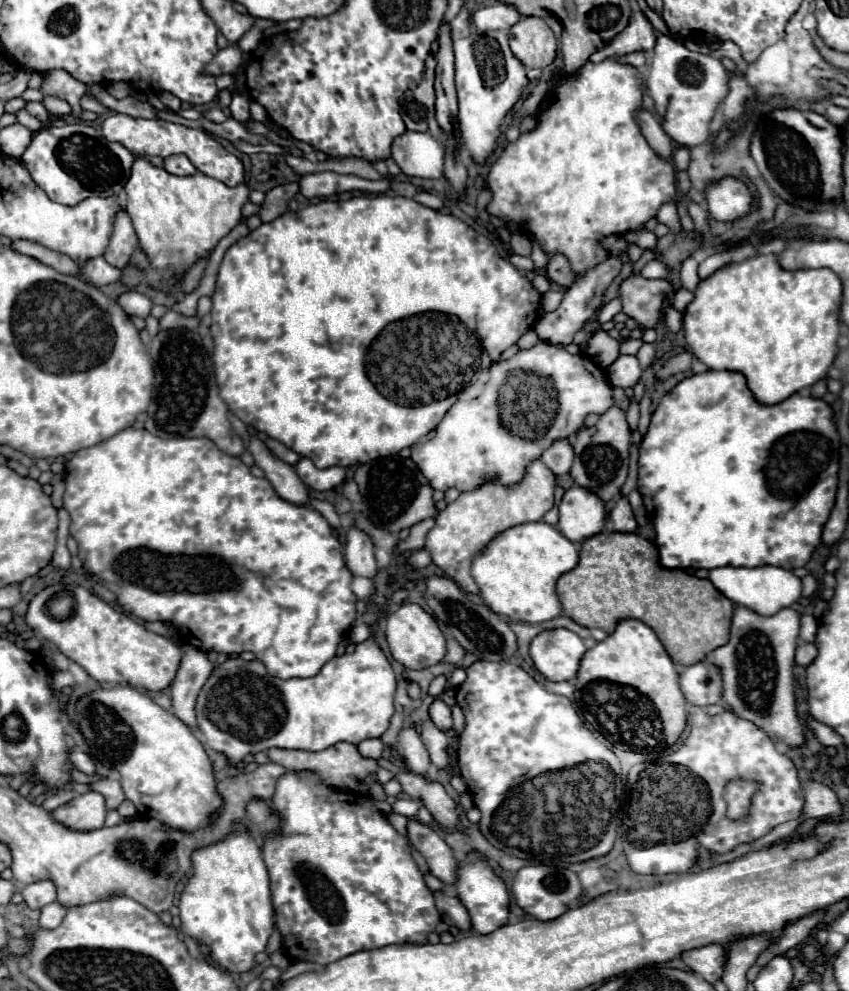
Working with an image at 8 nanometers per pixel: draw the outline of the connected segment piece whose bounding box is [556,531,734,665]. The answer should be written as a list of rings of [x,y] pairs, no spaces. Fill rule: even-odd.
[[[598,533],[592,535],[582,543],[580,549],[580,563],[564,573],[558,579],[556,593],[562,603],[564,615],[574,619],[582,627],[596,627],[606,633],[612,633],[616,623],[620,619],[640,619],[648,627],[654,629],[662,645],[666,647],[668,655],[678,665],[692,665],[702,659],[710,651],[714,651],[720,645],[726,645],[728,633],[730,633],[730,621],[734,613],[734,603],[726,599],[712,583],[710,579],[700,579],[696,575],[686,573],[684,569],[666,569],[660,565],[658,559],[658,547],[650,543],[648,539],[636,535],[636,533]]]

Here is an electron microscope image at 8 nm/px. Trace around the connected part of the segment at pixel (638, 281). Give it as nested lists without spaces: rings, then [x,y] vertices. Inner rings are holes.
[[[632,273],[620,283],[622,311],[638,321],[640,327],[656,327],[670,289],[670,283],[664,279],[644,279],[642,275]]]

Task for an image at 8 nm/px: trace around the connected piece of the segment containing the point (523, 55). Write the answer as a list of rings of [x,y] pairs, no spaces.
[[[522,17],[510,29],[510,49],[526,67],[546,67],[556,57],[552,29],[540,17]]]

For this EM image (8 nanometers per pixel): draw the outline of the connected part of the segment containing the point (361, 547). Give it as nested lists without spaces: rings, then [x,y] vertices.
[[[350,527],[344,557],[352,575],[368,577],[368,579],[378,575],[378,565],[374,559],[374,543],[364,531]]]

